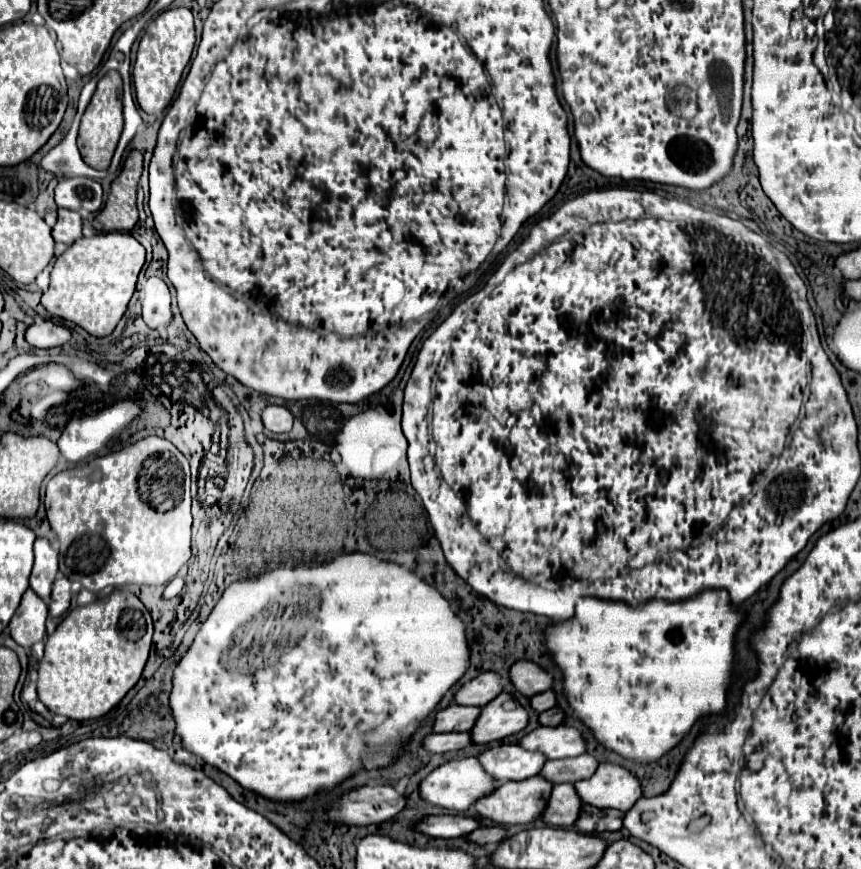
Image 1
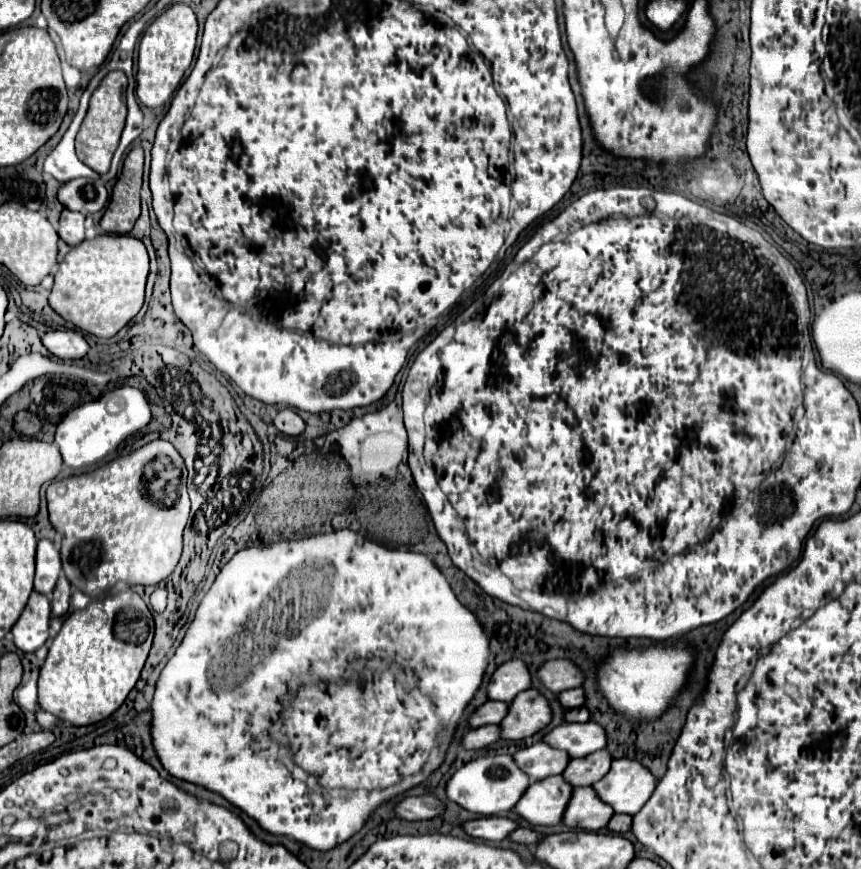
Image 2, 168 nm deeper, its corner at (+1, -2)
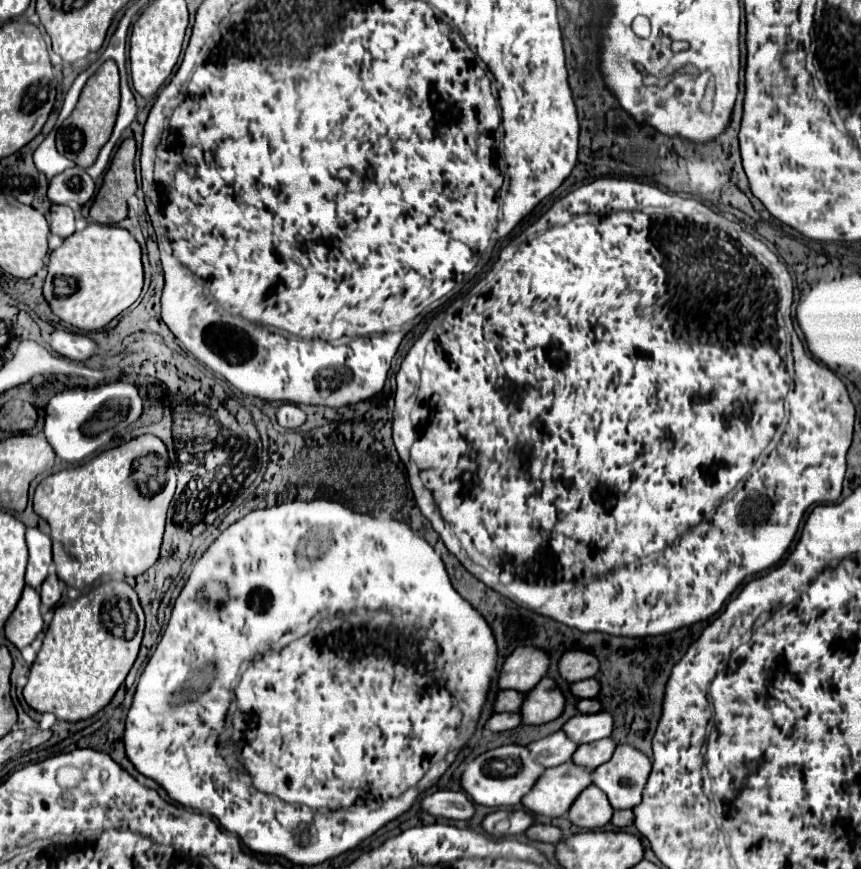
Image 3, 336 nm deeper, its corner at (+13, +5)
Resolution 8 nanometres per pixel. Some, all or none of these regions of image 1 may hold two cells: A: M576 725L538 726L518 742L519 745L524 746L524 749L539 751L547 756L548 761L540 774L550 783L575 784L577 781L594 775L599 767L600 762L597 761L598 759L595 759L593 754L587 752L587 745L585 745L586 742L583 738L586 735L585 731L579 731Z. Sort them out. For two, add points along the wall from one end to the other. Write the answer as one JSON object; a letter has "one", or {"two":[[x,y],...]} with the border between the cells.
{"A":{"two":[[586,752],[577,756],[548,760]]}}

